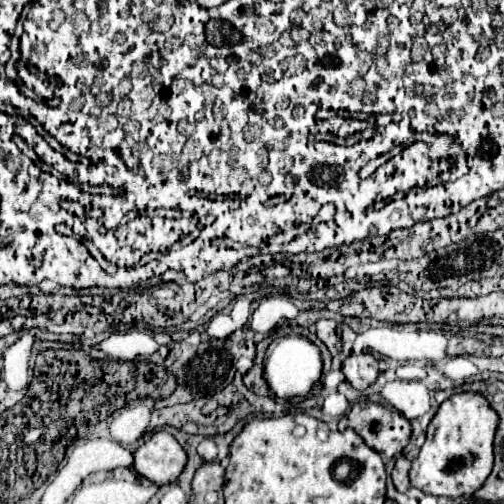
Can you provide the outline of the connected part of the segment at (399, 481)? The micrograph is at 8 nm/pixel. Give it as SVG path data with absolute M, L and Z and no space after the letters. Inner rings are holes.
M399 457L397 463L395 463L393 473L391 473L395 487L397 487L397 491L401 491L401 493L405 493L405 491L411 487L411 485L409 485L409 477L407 477L409 469L411 469L411 461L405 459L405 457Z

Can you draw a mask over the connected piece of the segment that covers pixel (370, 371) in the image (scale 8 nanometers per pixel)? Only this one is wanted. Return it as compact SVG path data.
M359 353L359 355L349 355L345 361L343 361L343 373L345 373L345 379L355 387L355 389L365 389L369 387L377 375L379 375L379 365L377 365L377 359L369 353Z

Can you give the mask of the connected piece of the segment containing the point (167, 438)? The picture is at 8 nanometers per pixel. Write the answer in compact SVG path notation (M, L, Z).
M167 431L153 433L133 453L133 457L135 471L157 485L167 485L175 481L187 463L187 453Z

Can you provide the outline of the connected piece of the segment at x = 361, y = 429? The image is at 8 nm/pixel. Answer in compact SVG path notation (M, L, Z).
M375 401L357 403L339 419L339 429L353 429L367 447L381 453L385 461L401 453L411 437L411 425L397 409Z

